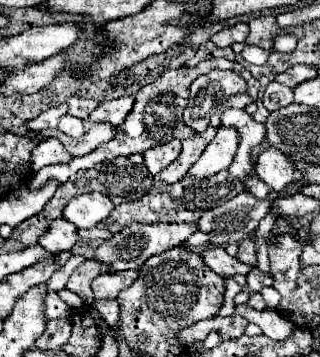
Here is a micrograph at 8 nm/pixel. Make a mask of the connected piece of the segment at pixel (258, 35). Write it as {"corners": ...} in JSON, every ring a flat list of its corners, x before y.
{"corners":[[274,16,252,18,248,22,248,26,250,26,250,34,248,34,248,40,244,44,264,46,264,38,272,38,272,36,268,36,268,28,276,28,276,18]]}

